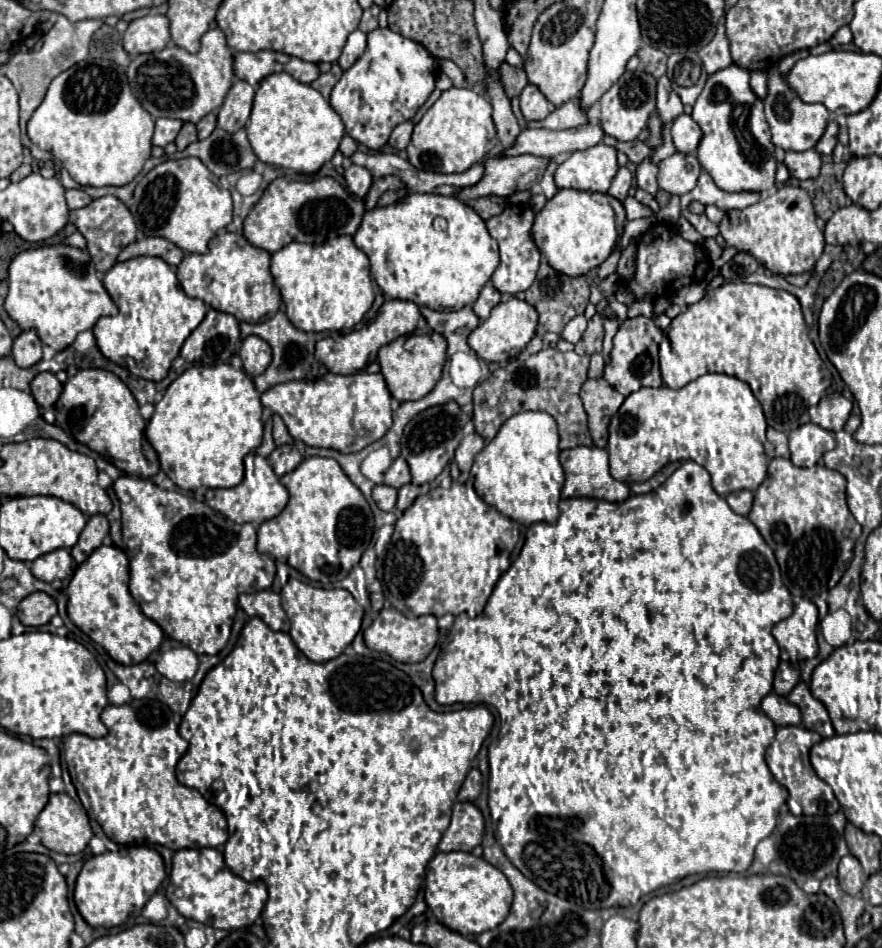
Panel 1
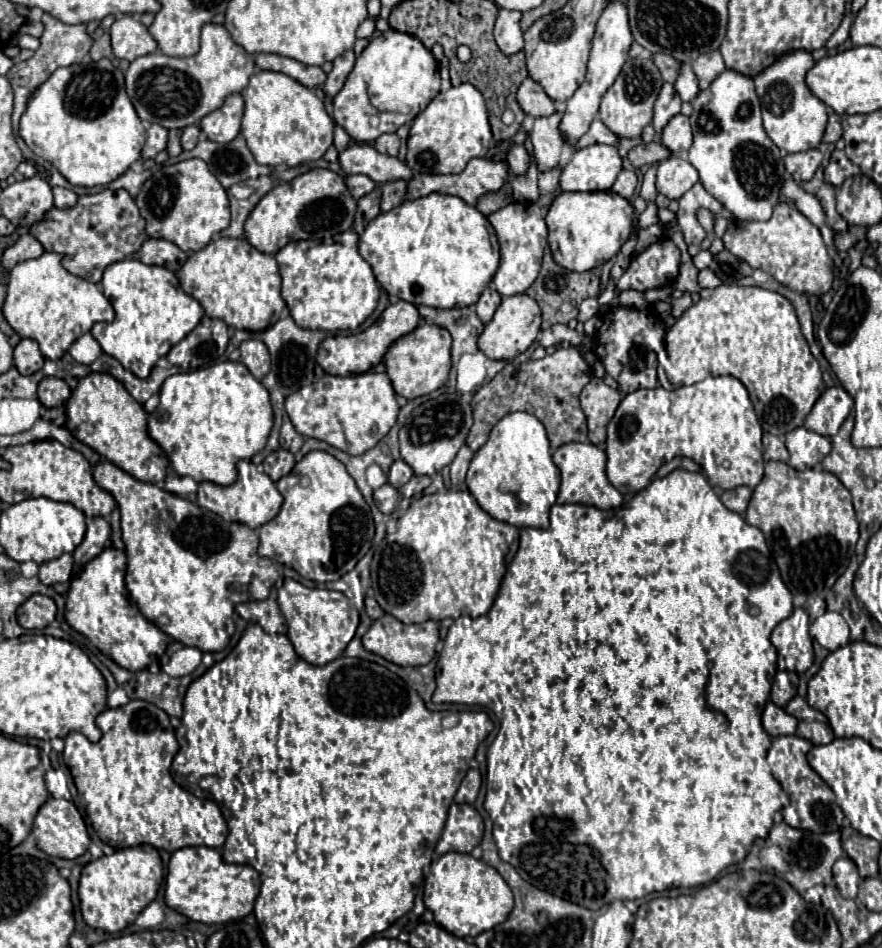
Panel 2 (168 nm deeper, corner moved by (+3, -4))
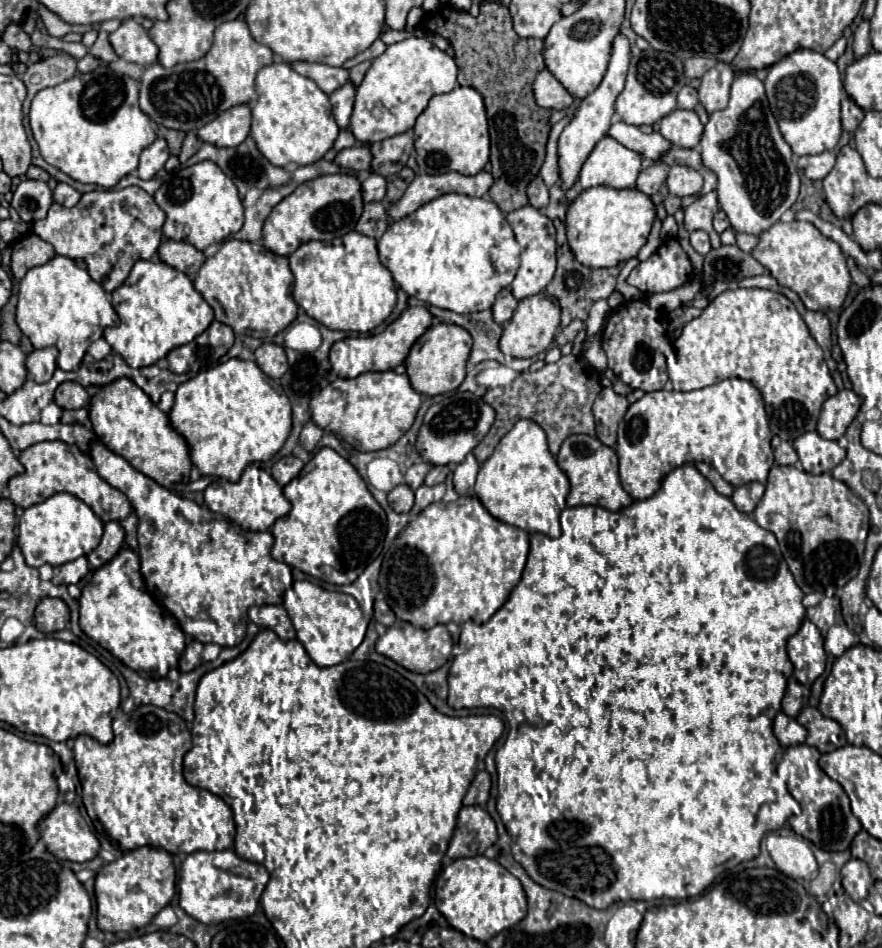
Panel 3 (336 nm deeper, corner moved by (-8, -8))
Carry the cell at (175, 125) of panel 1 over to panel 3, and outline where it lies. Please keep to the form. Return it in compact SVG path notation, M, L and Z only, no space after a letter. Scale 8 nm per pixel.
M158 138L152 146L148 146L148 148L140 154L138 176L140 176L142 180L152 178L158 170L164 168L168 156L170 156L170 152L168 152L168 142L166 142L164 138Z

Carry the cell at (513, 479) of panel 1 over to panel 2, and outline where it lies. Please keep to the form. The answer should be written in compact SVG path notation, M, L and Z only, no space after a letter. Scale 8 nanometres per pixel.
M511 412L491 430L487 444L473 456L467 488L479 506L495 520L517 528L547 528L549 510L559 492L559 468L551 460L545 428L533 414Z

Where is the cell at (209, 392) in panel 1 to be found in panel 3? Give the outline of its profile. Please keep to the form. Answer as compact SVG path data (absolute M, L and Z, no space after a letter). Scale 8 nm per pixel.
M230 358L210 370L200 372L198 376L186 380L176 390L176 402L170 410L172 428L186 440L190 448L190 460L202 476L218 476L230 482L238 482L242 470L252 462L270 460L286 442L292 428L290 400L284 394L282 386L266 376L256 362Z

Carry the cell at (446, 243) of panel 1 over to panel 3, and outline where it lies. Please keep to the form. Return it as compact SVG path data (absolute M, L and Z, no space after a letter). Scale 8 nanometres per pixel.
M454 192L434 198L406 218L392 222L378 240L378 254L380 262L390 270L394 282L408 296L414 296L428 306L458 314L492 308L497 294L512 283L520 266L520 246L498 206L488 198L472 198Z

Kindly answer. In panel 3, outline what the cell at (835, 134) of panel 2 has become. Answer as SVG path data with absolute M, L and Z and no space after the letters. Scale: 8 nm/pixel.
M844 96L842 98L842 128L848 134L852 134L862 122L862 118L864 118L864 110L860 110L848 96Z

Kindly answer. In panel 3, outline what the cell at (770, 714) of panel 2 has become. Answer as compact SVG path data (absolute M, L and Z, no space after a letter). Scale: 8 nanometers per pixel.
M778 712L774 718L774 734L784 748L802 744L806 740L804 726L800 726L800 722L796 722L796 718L788 718L784 712Z

